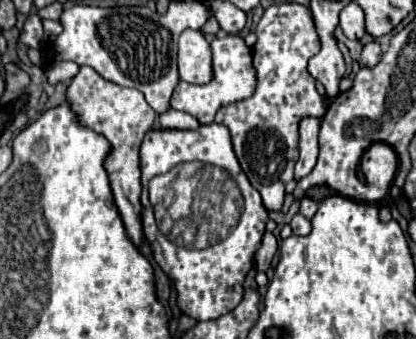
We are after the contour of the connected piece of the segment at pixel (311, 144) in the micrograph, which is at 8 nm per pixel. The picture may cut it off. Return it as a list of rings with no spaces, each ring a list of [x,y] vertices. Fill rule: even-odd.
[[[302,118],[300,122],[300,158],[294,168],[296,180],[304,178],[316,164],[318,130],[320,130],[320,118]]]

